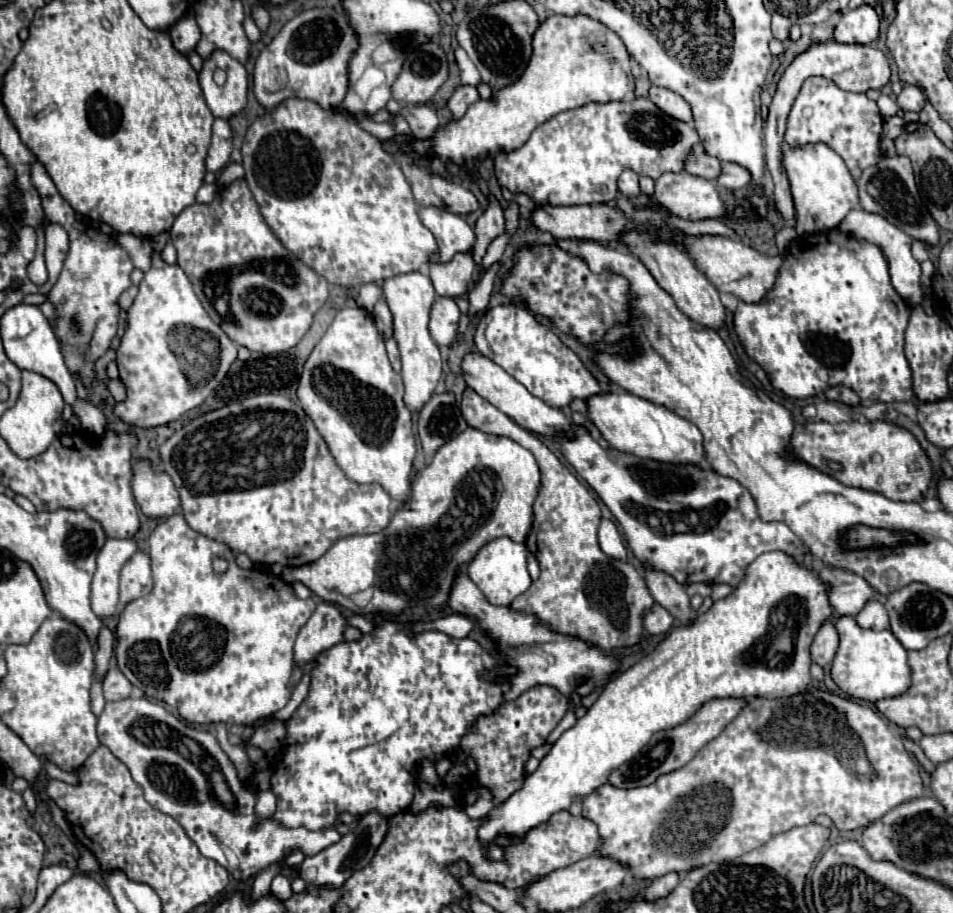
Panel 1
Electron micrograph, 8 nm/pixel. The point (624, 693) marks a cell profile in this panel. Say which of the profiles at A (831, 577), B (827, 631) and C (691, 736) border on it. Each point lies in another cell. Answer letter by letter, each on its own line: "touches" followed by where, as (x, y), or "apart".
A: touches (826, 591)
B: touches (813, 639)
C: touches (673, 727)

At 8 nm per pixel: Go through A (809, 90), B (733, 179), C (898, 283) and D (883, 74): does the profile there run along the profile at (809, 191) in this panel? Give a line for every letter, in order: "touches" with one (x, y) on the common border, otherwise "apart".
A: touches (829, 148)
B: apart
C: touches (846, 216)
D: touches (789, 182)

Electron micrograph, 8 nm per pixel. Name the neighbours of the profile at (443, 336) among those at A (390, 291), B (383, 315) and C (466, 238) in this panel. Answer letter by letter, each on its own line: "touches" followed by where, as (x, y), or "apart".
A: touches (429, 329)
B: apart
C: apart

